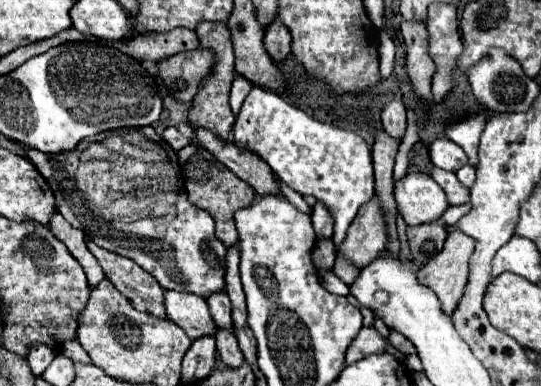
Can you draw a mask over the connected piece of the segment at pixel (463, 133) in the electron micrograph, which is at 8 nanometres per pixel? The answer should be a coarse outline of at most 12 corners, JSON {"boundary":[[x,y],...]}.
{"boundary":[[468,116],[446,130],[476,166],[484,116]]}

